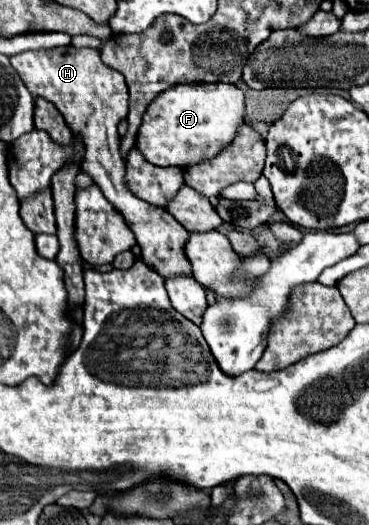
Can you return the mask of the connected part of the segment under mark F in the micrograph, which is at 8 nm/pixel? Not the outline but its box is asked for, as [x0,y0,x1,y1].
[135,84,245,166]

